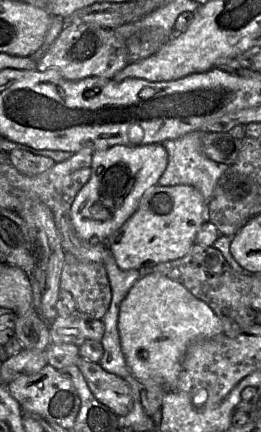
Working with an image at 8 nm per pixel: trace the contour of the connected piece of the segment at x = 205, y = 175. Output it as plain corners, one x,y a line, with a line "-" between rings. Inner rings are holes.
195,131
162,143
168,154
168,163
158,185
190,185
202,194
206,202
212,197
219,178
228,166
205,156
202,151
205,133

